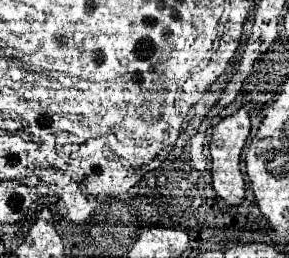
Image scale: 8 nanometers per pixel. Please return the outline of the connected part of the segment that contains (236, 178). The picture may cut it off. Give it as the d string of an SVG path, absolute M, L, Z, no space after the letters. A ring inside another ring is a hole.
M241 108L237 110L235 114L223 118L215 130L213 130L213 140L211 140L211 148L209 148L209 154L211 154L211 186L215 190L215 194L225 200L229 206L237 206L243 202L245 198L245 180L243 180L243 174L241 174L241 168L239 168L239 156L241 156L241 150L249 138L249 132L251 132L251 122L249 122L249 114Z

